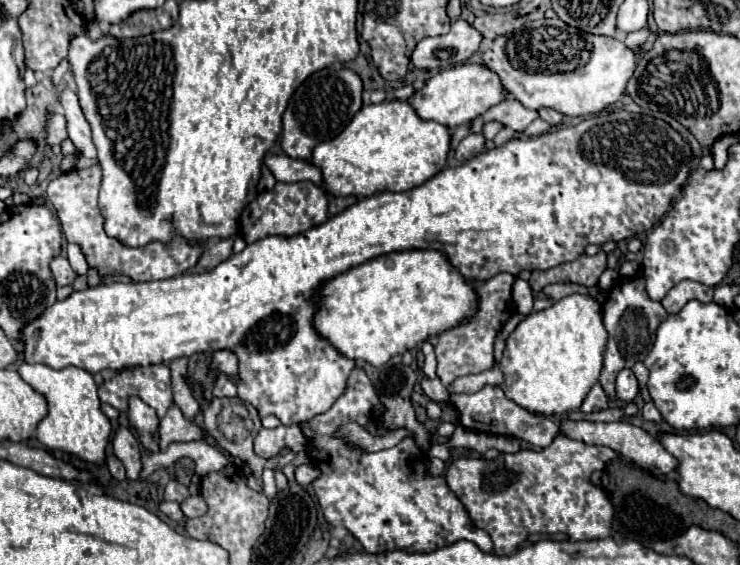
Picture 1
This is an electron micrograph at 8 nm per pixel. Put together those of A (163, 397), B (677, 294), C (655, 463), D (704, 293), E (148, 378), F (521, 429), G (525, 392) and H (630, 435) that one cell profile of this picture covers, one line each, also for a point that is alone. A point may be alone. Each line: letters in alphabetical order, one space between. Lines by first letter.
A E
B D
C H
F
G

